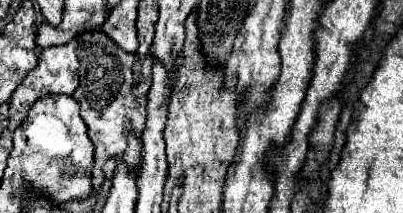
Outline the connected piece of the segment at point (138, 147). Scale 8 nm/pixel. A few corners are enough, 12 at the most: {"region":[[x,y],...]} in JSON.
{"region":[[128,138],[122,162],[136,170],[142,164],[142,142]]}

